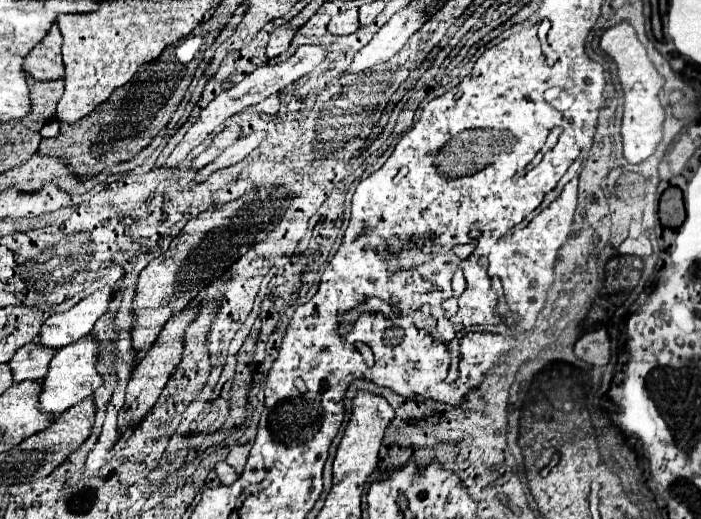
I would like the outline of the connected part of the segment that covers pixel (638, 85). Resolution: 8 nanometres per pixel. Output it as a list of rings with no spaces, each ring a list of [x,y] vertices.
[[[619,22],[611,26],[609,30],[605,30],[601,36],[601,48],[617,62],[619,80],[625,94],[625,112],[623,112],[623,124],[621,124],[623,154],[631,164],[639,164],[657,150],[663,138],[665,108],[659,102],[657,94],[665,84],[665,78],[657,72],[657,68],[649,60],[645,46],[637,40],[637,34],[629,22]]]

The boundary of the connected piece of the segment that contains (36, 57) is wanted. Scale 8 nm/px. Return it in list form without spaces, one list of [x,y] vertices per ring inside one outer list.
[[[51,28],[49,36],[39,42],[25,60],[25,70],[35,80],[61,80],[65,78],[65,66],[61,60],[61,44],[63,36],[59,28]]]

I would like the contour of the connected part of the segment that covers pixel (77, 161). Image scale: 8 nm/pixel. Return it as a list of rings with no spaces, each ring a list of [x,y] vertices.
[[[159,56],[159,60],[145,64],[125,86],[117,88],[107,102],[99,104],[93,110],[93,112],[131,112],[131,114],[107,116],[101,122],[93,124],[93,112],[91,112],[73,124],[59,122],[61,126],[59,134],[55,138],[43,138],[39,144],[39,154],[65,162],[79,180],[93,178],[113,164],[131,160],[133,156],[137,156],[137,152],[147,148],[151,140],[167,126],[179,102],[183,100],[199,62],[201,56],[183,66],[175,62],[175,56]]]

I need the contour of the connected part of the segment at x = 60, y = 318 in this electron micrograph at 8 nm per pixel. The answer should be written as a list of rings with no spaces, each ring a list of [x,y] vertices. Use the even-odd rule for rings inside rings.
[[[103,286],[95,290],[91,296],[83,298],[71,310],[63,314],[53,314],[41,328],[39,340],[49,348],[63,348],[83,336],[87,336],[95,322],[109,310],[115,290],[111,286]]]

